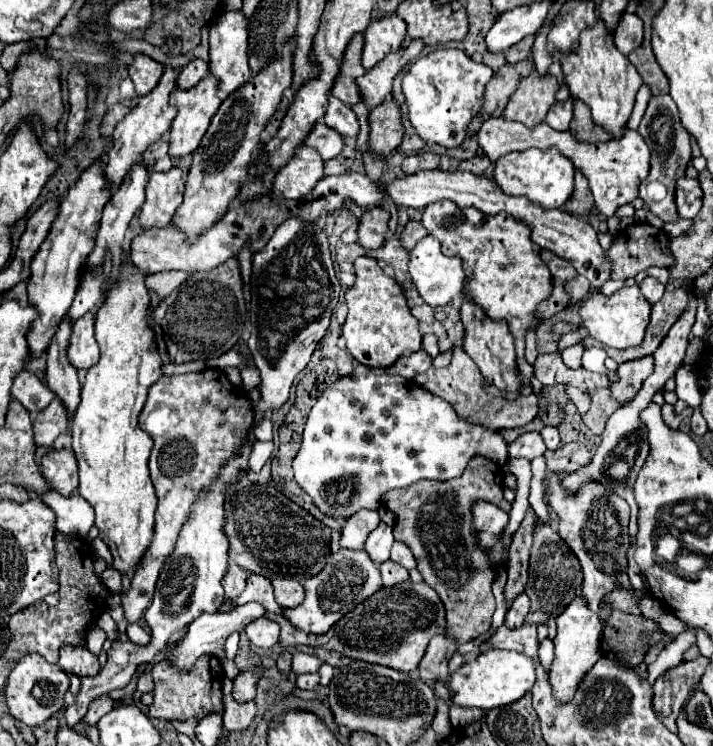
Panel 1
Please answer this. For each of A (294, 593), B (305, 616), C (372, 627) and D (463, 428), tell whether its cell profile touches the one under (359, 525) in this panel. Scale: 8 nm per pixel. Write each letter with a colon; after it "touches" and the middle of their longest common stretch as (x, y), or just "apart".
A: apart
B: touches (351, 548)
C: apart
D: touches (359, 510)

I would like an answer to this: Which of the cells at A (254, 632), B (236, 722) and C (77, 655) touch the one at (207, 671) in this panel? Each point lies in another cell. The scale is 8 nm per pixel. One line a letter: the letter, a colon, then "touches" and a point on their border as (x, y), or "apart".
A: apart
B: touches (223, 706)
C: apart

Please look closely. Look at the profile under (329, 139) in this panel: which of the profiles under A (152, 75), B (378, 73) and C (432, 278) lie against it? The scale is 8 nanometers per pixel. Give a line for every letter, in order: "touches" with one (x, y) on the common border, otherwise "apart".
A: apart
B: apart
C: apart

